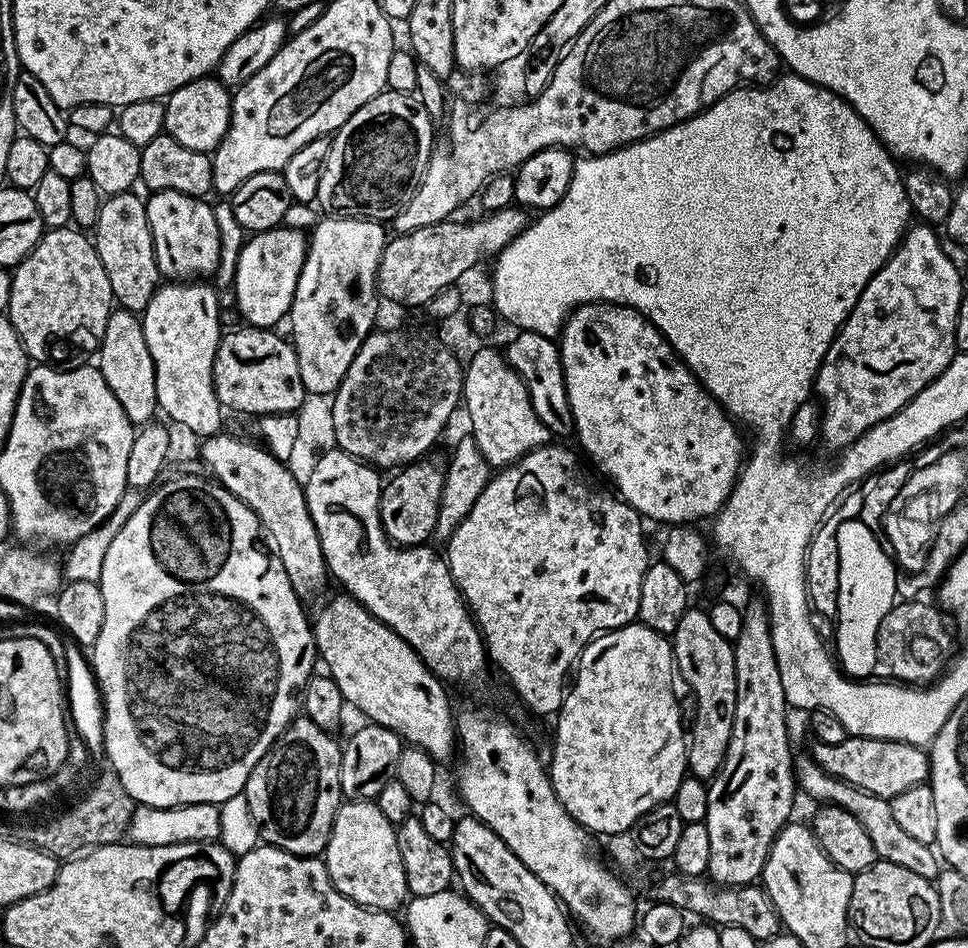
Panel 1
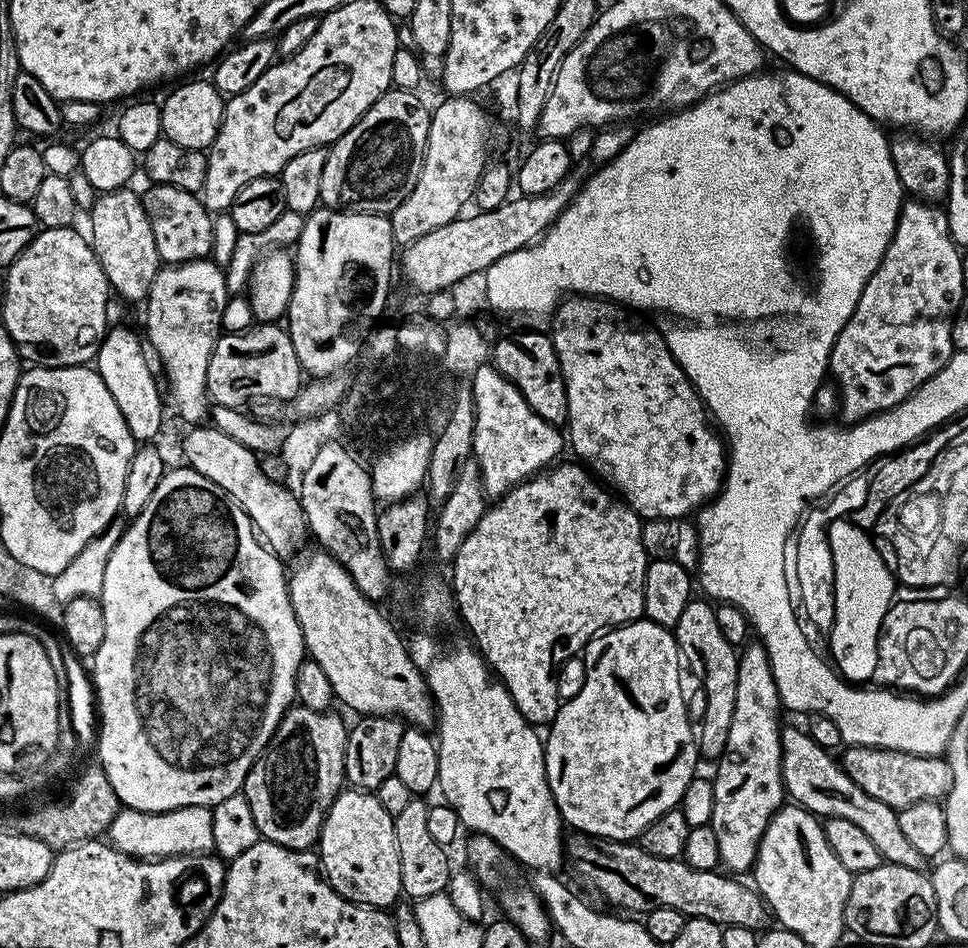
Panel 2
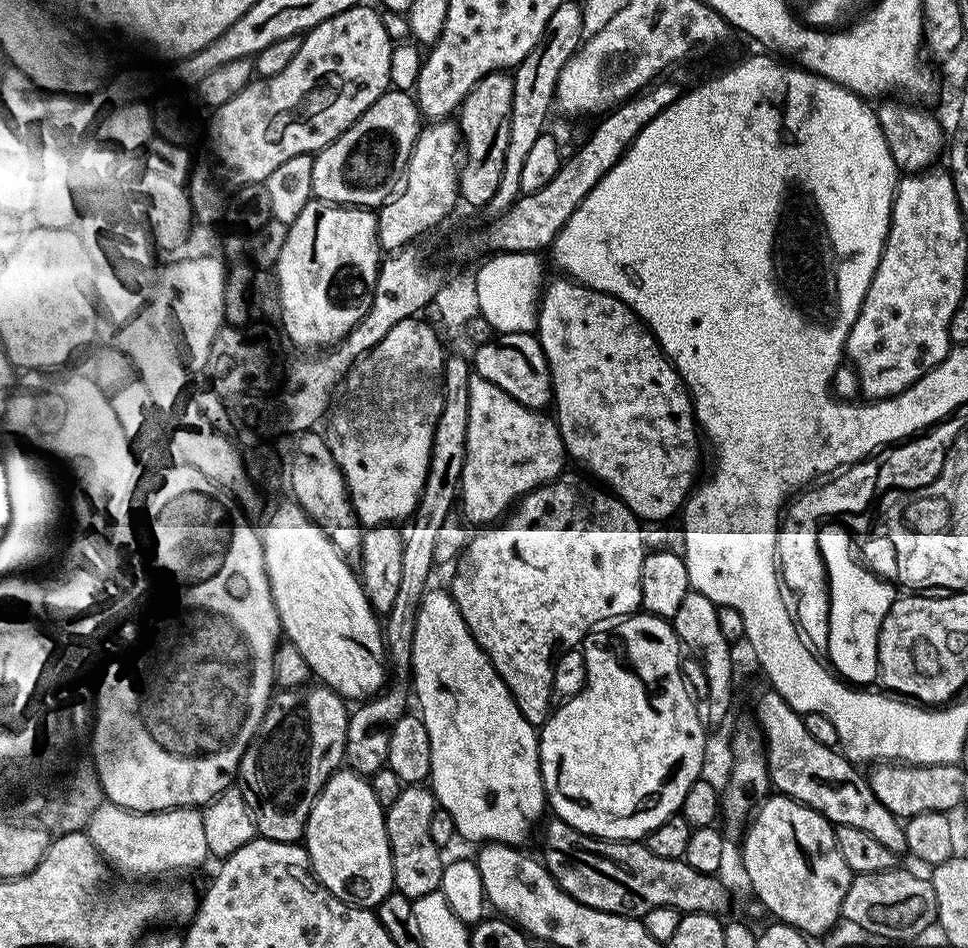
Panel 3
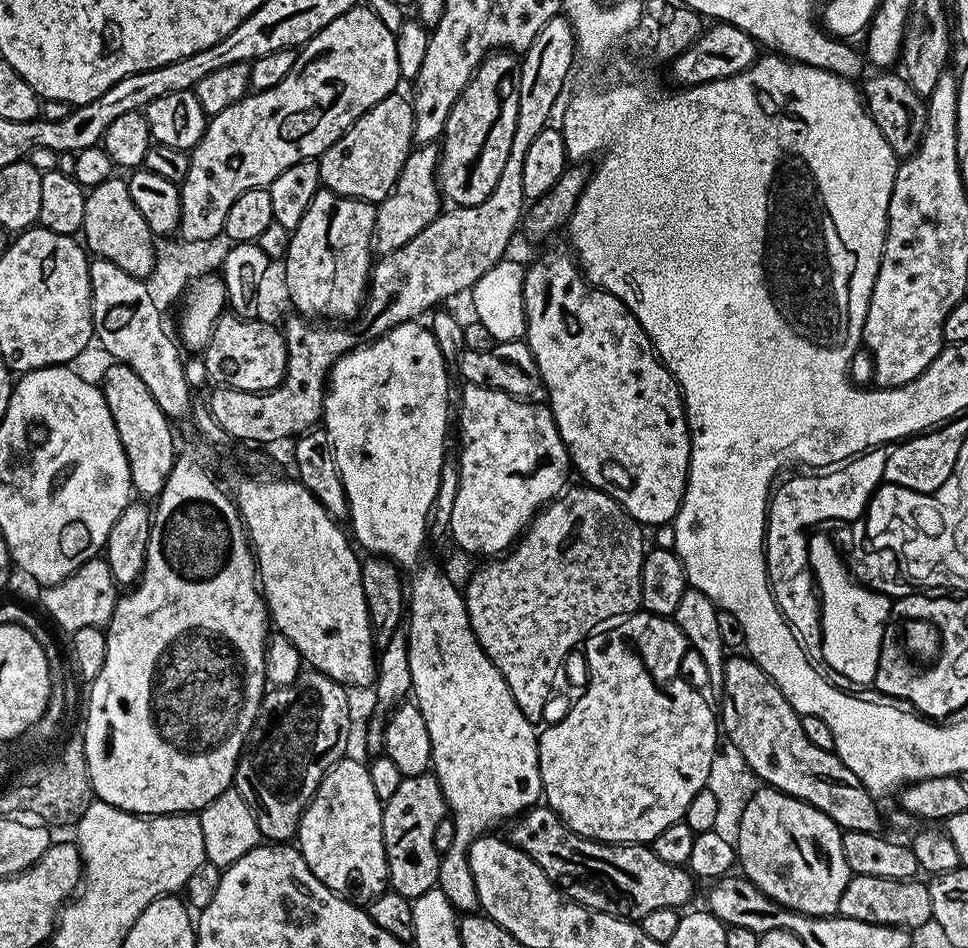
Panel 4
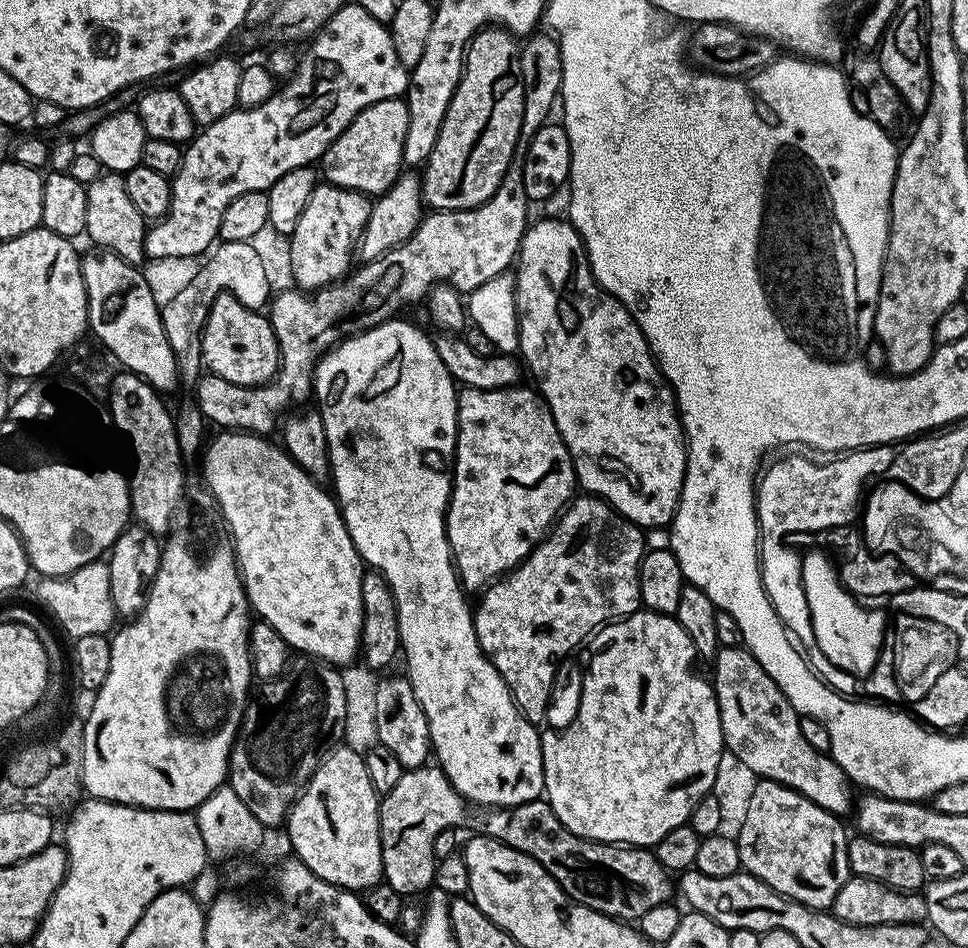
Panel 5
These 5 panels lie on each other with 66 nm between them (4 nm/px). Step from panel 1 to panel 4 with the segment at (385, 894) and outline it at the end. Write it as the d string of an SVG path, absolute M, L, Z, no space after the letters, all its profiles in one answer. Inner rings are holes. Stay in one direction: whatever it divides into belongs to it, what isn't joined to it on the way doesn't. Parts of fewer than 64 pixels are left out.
M347 758L337 762L324 775L324 781L306 806L300 819L300 829L295 835L300 852L306 858L306 866L310 866L314 878L353 902L371 902L379 898L389 887L388 863L382 838L383 813L382 801L378 794L374 794L374 785L370 782L368 764L359 764Z

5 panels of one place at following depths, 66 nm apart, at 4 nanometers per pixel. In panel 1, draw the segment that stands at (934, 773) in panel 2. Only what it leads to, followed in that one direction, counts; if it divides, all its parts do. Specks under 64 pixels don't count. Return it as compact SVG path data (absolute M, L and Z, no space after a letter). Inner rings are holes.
M847 736L842 742L838 742L838 746L813 743L811 747L812 759L818 762L818 766L822 766L822 770L826 770L826 774L887 801L902 794L902 790L910 790L929 779L930 756L918 744L907 744L901 740L879 740L869 736Z

